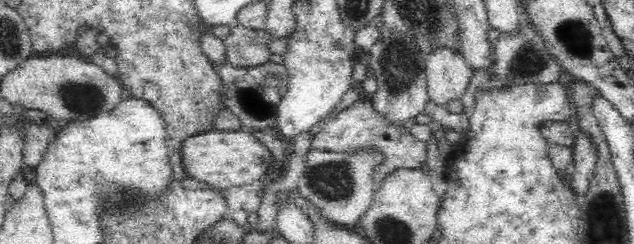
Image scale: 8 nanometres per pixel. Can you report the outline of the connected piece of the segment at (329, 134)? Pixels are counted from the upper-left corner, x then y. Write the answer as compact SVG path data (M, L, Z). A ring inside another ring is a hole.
M356 100L334 118L324 121L311 141L311 148L318 151L332 151L338 153L352 153L356 149L368 149L377 147L385 155L384 163L380 164L373 171L375 189L378 189L384 182L386 175L393 173L394 170L420 168L427 157L426 144L410 134L404 126L392 124L388 118L384 118L380 112L374 110L370 102L360 102Z

